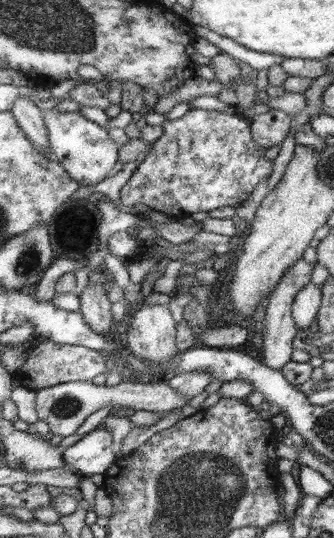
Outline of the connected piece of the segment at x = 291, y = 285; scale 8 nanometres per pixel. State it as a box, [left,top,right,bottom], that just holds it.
[261,258,314,370]

